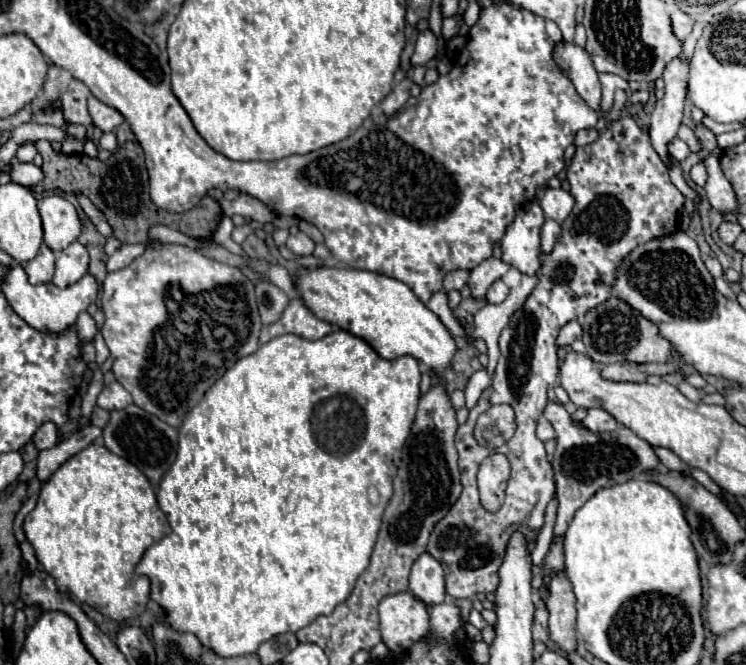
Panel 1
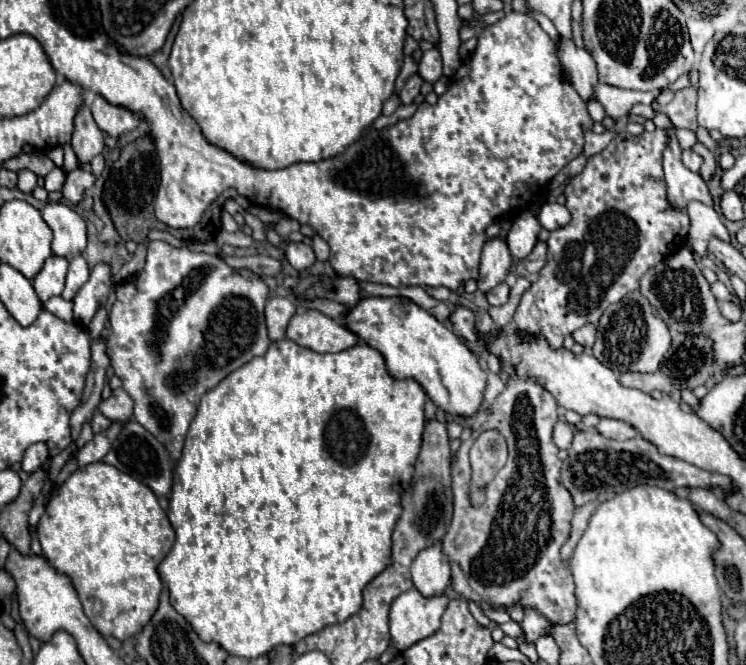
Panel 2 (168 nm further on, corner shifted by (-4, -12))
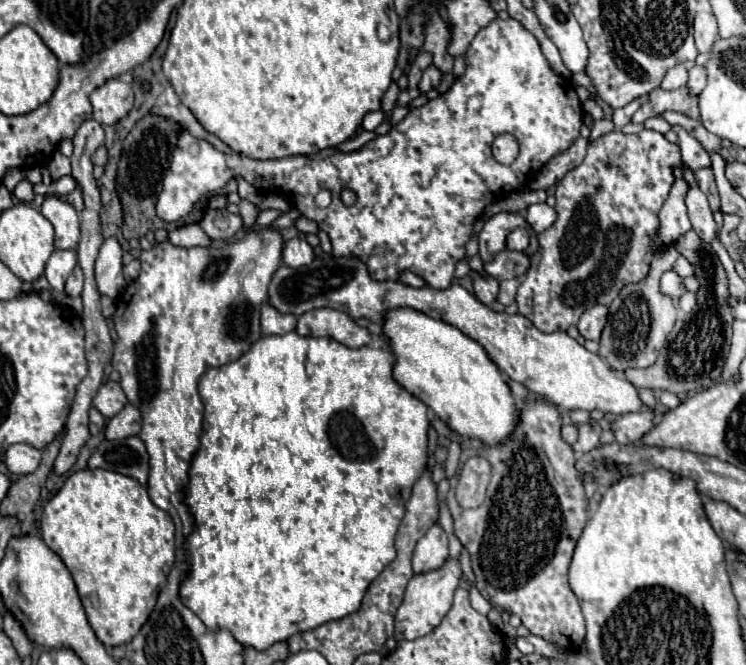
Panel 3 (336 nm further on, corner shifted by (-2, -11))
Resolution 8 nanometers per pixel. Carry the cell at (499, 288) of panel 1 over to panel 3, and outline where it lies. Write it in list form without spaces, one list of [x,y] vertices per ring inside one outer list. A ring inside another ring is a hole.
[[[473,273],[473,291],[481,303],[491,305],[499,293],[499,281],[481,273]]]

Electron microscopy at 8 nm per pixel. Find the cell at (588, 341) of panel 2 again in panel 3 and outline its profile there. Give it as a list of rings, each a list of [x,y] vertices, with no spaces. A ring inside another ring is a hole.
[[[597,305],[597,307],[591,307],[589,311],[585,311],[585,315],[581,315],[581,319],[577,323],[579,333],[585,339],[599,341],[601,331],[603,331],[603,327],[607,323],[607,311],[609,311],[607,305]]]

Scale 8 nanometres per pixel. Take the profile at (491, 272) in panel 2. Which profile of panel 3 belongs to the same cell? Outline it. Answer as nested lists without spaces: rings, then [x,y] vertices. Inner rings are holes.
[[[503,211],[503,213],[497,213],[491,219],[487,219],[481,233],[479,233],[479,255],[481,255],[481,259],[491,261],[493,253],[503,251],[507,235],[521,225],[527,225],[521,211]]]

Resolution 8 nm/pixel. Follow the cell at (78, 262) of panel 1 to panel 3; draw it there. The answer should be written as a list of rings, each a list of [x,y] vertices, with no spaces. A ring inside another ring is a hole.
[[[77,265],[65,283],[65,293],[71,297],[79,297],[81,291],[83,291],[83,273],[81,273],[81,267]]]

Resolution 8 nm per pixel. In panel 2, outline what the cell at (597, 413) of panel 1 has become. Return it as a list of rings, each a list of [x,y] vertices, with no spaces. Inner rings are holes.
[[[601,418],[597,424],[597,432],[601,436],[613,438],[613,440],[629,440],[637,436],[637,430],[631,428],[629,424],[621,422],[621,420],[613,420],[613,418]]]

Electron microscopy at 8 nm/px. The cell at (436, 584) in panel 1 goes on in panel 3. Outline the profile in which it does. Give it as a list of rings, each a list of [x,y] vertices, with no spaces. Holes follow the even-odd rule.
[[[435,523],[417,543],[413,553],[413,573],[427,573],[439,569],[449,557],[447,549],[447,533]]]

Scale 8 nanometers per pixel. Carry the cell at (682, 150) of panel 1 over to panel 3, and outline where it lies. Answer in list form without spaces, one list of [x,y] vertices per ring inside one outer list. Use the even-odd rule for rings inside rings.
[[[673,127],[673,131],[679,135],[679,149],[681,149],[681,157],[683,157],[683,163],[697,171],[697,169],[703,169],[703,167],[711,167],[711,157],[709,153],[701,147],[701,143],[697,139],[693,139],[683,127]]]

